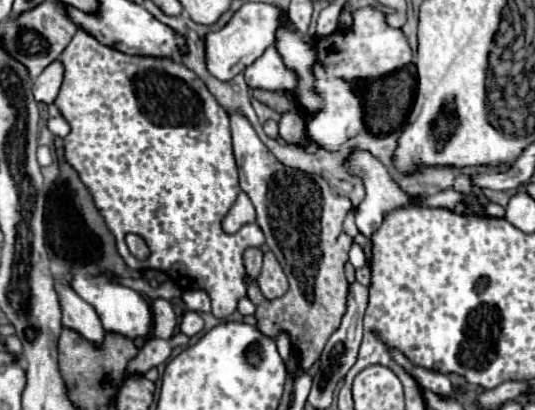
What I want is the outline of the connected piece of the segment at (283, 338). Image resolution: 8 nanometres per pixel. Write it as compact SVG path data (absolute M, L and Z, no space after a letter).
M281 333L281 335L276 339L276 345L288 371L288 360L291 352L291 343L288 335L286 333Z

